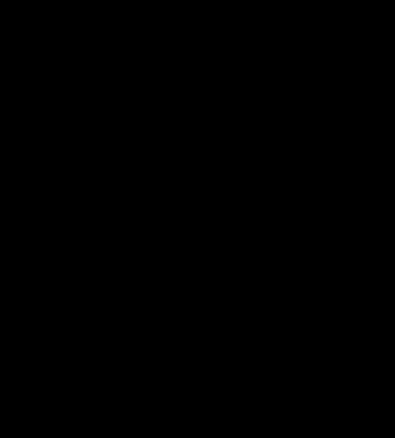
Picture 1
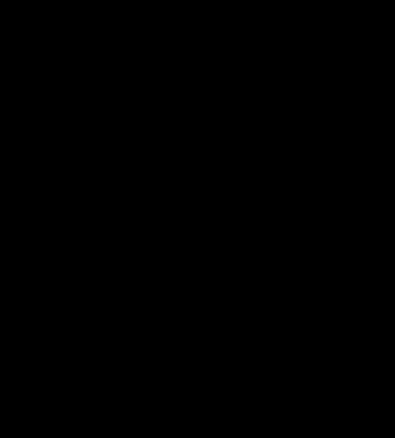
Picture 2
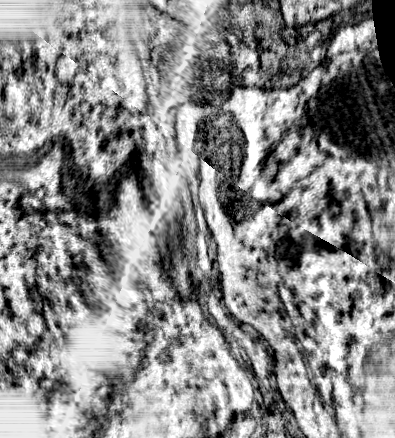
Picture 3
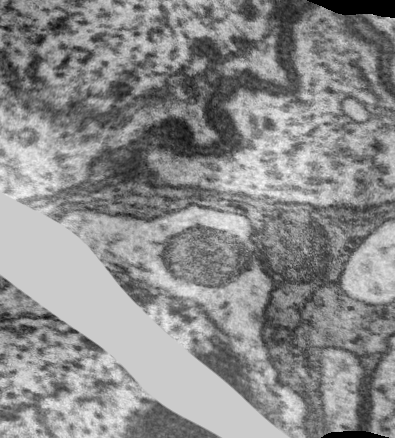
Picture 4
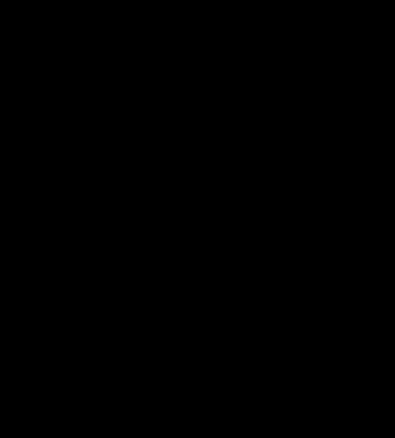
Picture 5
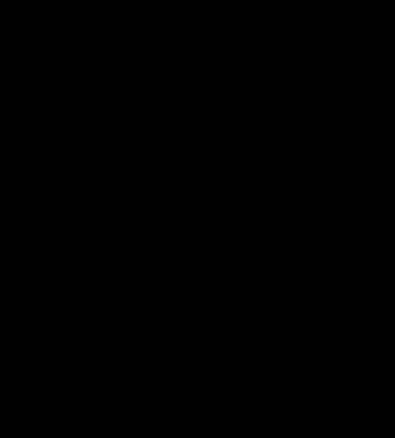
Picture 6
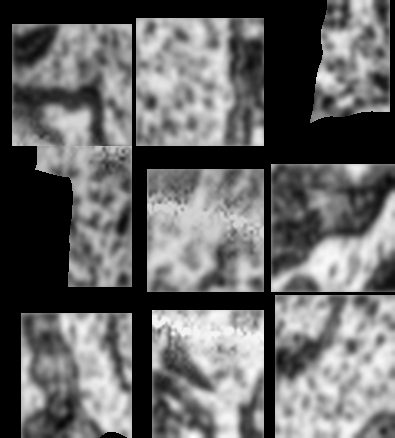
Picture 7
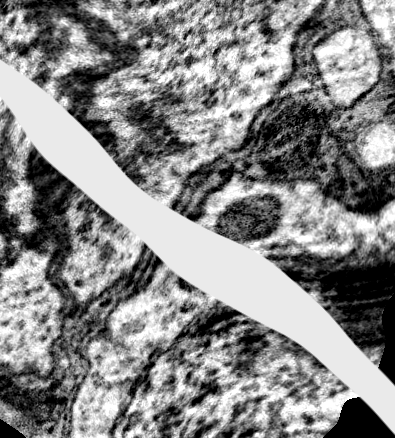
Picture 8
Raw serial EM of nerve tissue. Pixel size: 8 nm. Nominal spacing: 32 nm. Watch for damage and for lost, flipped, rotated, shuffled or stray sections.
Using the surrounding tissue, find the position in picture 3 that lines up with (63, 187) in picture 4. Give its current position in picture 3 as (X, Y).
(206, 326)

